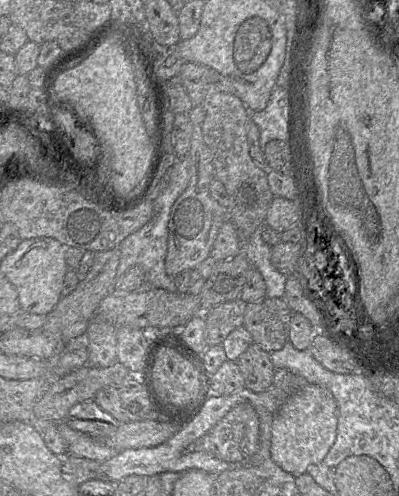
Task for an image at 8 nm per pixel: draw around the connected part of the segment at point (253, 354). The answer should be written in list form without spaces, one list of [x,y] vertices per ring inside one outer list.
[[[252,343],[237,359],[245,381],[245,387],[253,392],[266,391],[274,378],[275,367],[270,353]]]

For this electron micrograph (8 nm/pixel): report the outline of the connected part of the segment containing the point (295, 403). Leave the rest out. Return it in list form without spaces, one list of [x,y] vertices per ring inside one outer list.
[[[308,384],[292,394],[280,407],[271,428],[270,456],[284,471],[297,477],[309,465],[320,463],[335,442],[338,406],[331,392],[319,385]]]

